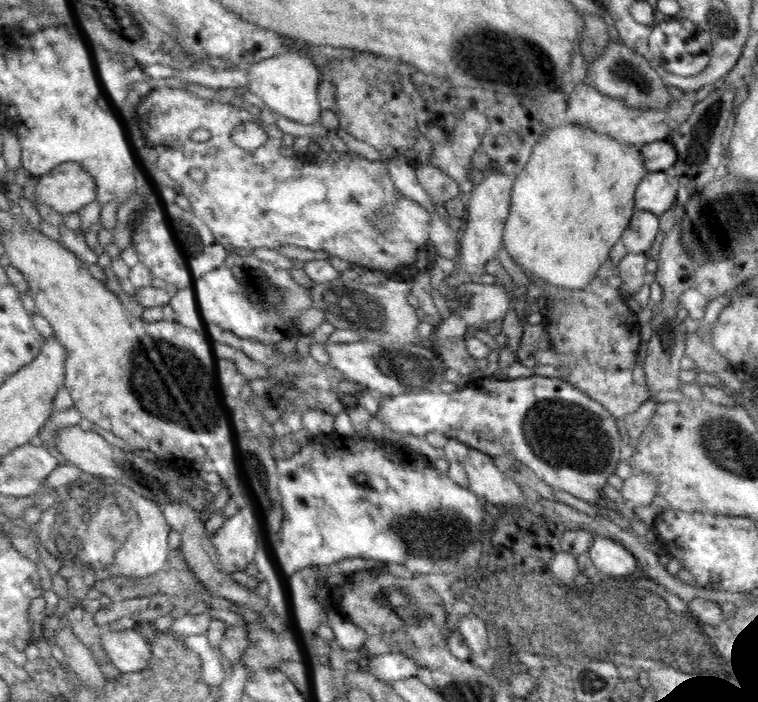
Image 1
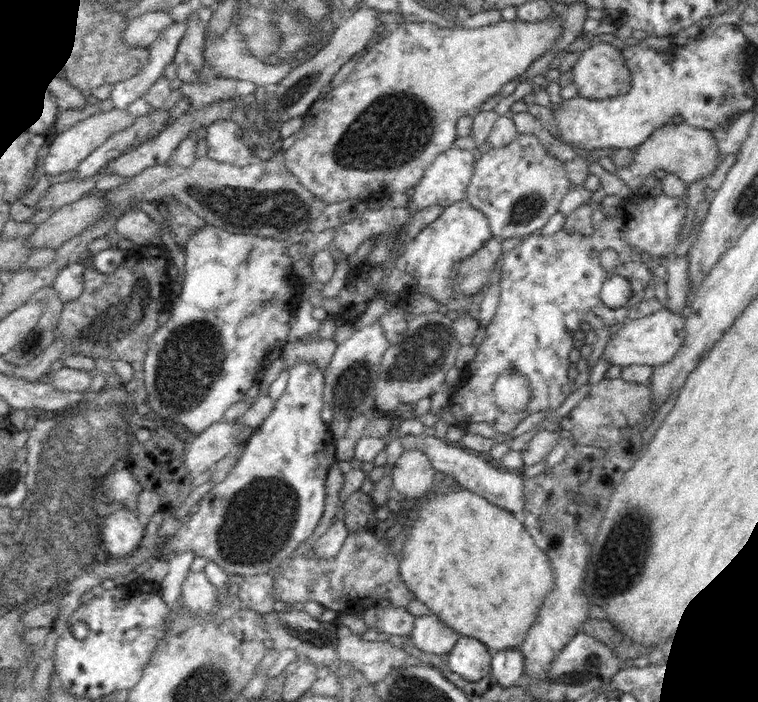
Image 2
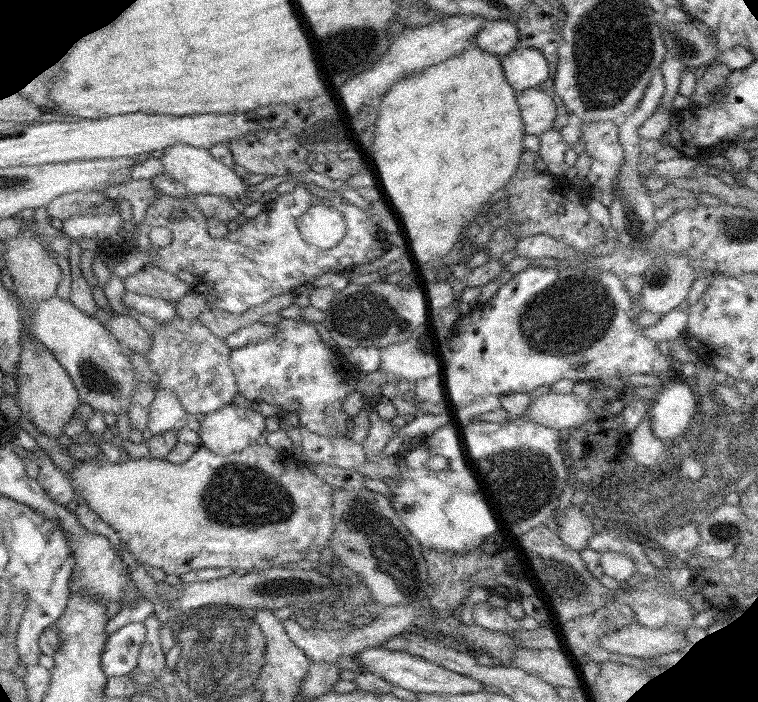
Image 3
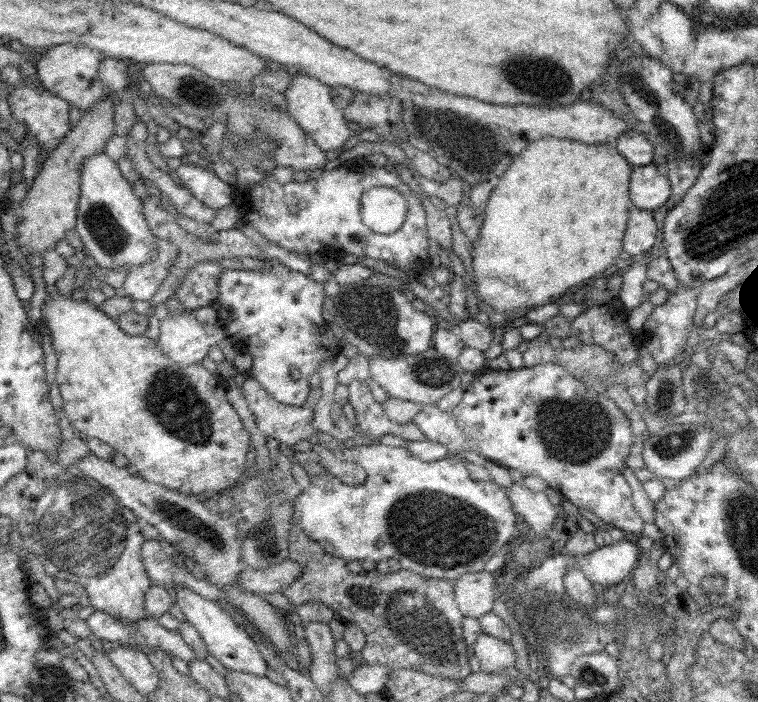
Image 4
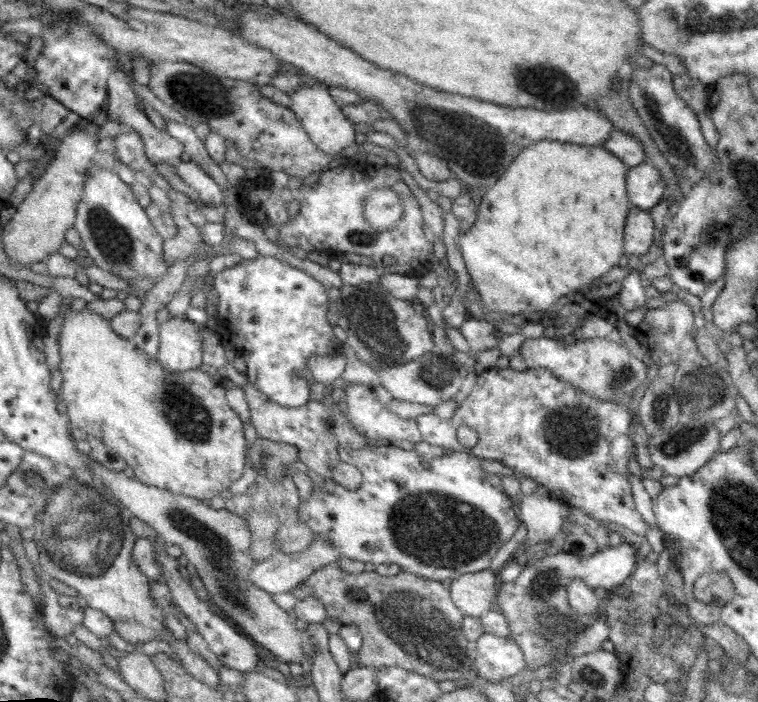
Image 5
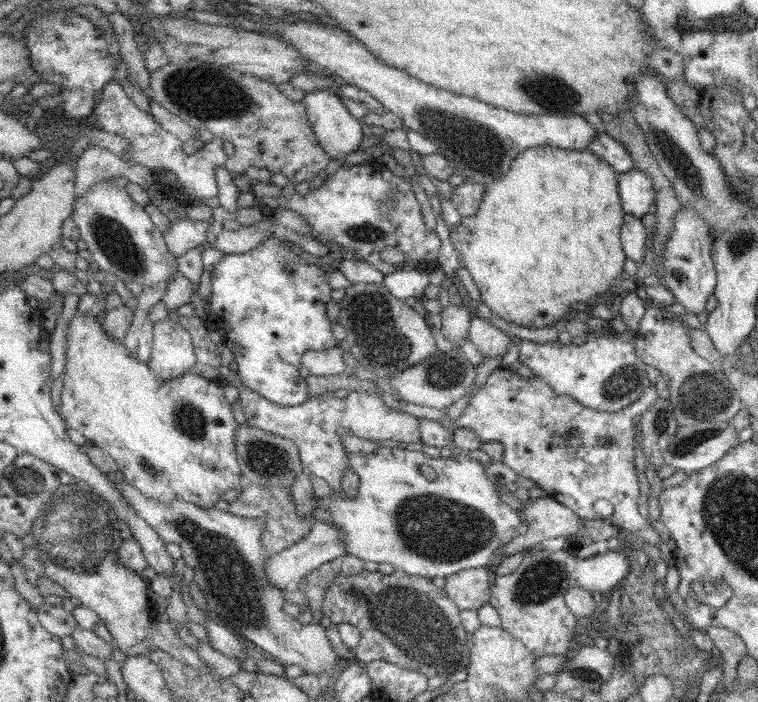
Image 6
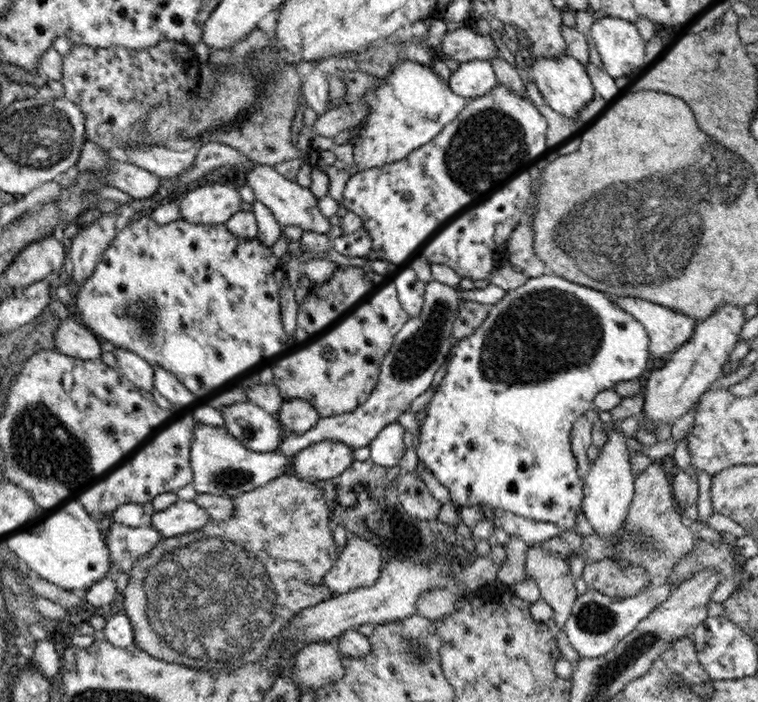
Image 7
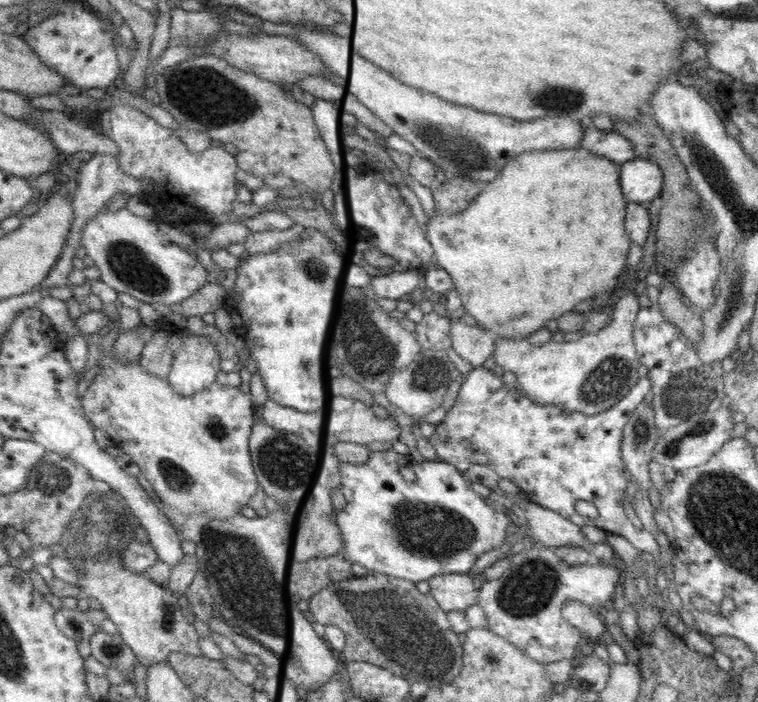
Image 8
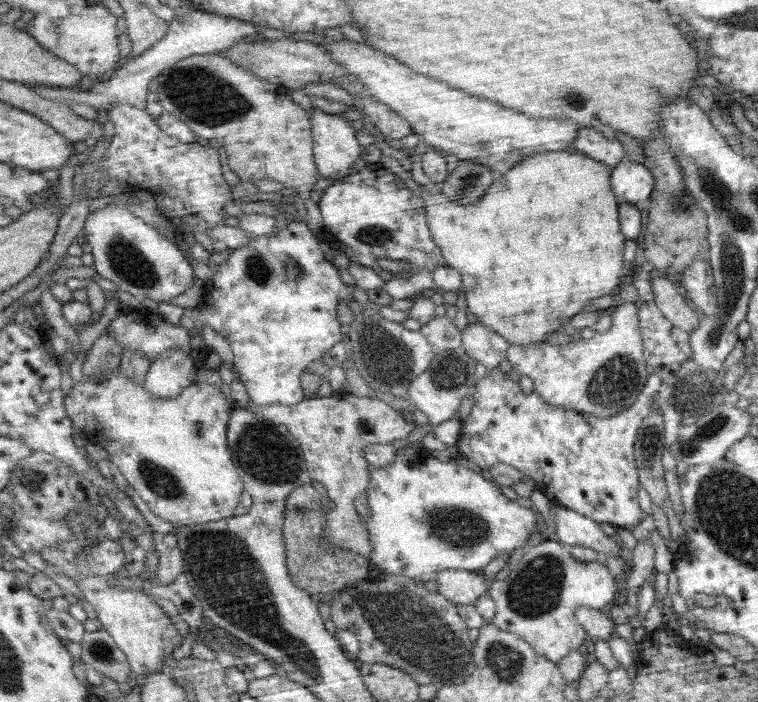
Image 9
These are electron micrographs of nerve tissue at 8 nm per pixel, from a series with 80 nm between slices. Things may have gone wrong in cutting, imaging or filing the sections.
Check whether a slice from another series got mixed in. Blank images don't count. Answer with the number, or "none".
7

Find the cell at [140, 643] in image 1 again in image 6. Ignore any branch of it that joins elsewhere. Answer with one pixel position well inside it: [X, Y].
[146, 680]

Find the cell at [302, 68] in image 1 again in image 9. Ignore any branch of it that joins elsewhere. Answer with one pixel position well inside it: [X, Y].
[335, 149]

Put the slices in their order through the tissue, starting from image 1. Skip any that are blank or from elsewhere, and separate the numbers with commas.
1, 2, 3, 4, 5, 6, 8, 9

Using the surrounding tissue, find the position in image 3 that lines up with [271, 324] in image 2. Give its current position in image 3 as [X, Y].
[448, 443]

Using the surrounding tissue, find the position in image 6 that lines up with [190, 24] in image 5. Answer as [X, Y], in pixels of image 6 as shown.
[193, 24]

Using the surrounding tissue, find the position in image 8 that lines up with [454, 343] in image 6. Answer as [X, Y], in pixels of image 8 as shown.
[436, 345]

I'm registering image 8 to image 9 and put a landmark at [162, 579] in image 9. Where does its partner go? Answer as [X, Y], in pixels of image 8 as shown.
[176, 580]

